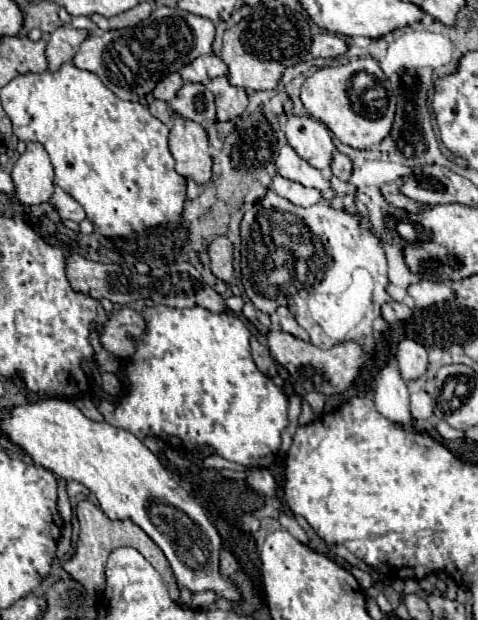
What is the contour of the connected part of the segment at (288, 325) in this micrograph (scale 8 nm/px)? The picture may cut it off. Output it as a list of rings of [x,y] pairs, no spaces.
[[[280,307],[276,313],[278,313],[278,317],[280,317],[282,331],[286,331],[286,333],[290,333],[290,335],[294,335],[294,337],[298,337],[298,339],[310,341],[310,339],[308,339],[308,333],[306,333],[298,323],[296,323],[294,313],[292,313],[288,307]]]

